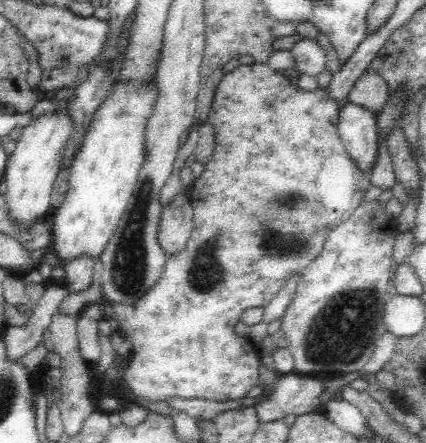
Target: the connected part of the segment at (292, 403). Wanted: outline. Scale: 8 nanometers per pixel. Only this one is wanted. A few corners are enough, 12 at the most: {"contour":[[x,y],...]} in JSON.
{"contour":[[279,374],[260,424],[321,408],[322,381]]}

